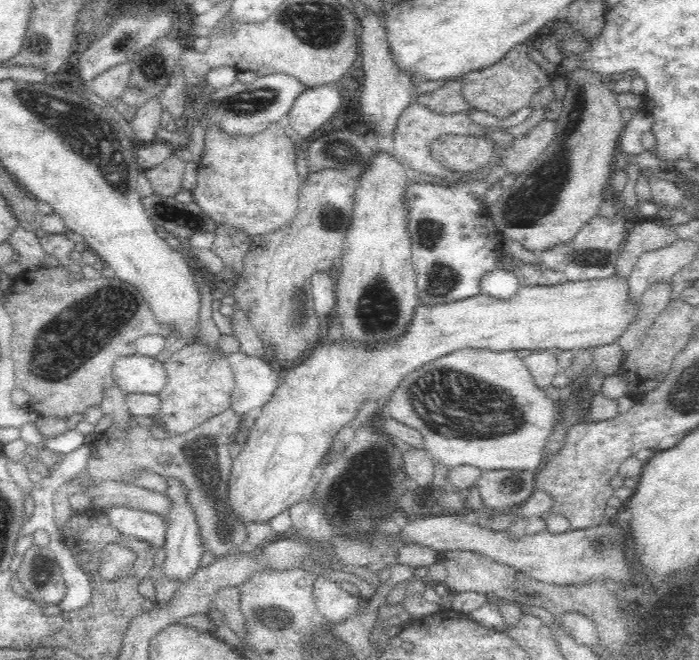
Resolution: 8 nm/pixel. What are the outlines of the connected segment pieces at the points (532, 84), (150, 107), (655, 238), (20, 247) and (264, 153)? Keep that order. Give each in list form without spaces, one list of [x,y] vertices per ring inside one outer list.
[[[516,56],[516,64],[514,60],[502,60],[496,66],[490,66],[488,70],[482,72],[472,72],[466,74],[462,78],[462,100],[470,110],[480,110],[480,112],[488,112],[492,116],[496,116],[498,120],[508,118],[512,114],[518,114],[520,110],[528,108],[530,98],[544,86],[550,86],[554,80],[550,78],[550,74],[546,74],[536,62],[532,62],[528,56],[518,58]]]
[[[158,98],[150,100],[138,108],[136,118],[130,124],[132,126],[130,130],[134,132],[134,136],[138,138],[138,142],[142,146],[152,146],[152,144],[160,142],[158,134],[156,134],[156,130],[160,128],[160,116],[162,116],[162,110],[158,106]]]
[[[638,218],[638,224],[624,240],[624,246],[618,258],[616,278],[628,280],[630,274],[634,274],[638,260],[642,260],[642,254],[664,250],[672,246],[676,240],[678,240],[678,234],[674,226],[660,226],[656,222],[646,222],[644,218]]]
[[[18,228],[14,230],[14,234],[10,236],[10,246],[14,248],[16,254],[20,254],[20,266],[22,266],[22,274],[28,272],[38,272],[40,268],[46,268],[46,252],[38,240],[36,234]]]
[[[212,122],[206,130],[204,142],[202,142],[202,154],[200,154],[200,166],[198,166],[198,186],[194,192],[194,204],[206,212],[212,222],[220,226],[230,226],[240,232],[246,232],[250,238],[264,236],[270,232],[276,232],[284,224],[290,224],[298,210],[298,190],[302,188],[302,174],[298,174],[298,148],[292,138],[292,132],[286,122],[274,122],[268,124],[266,130],[258,134],[228,134],[222,124]]]

